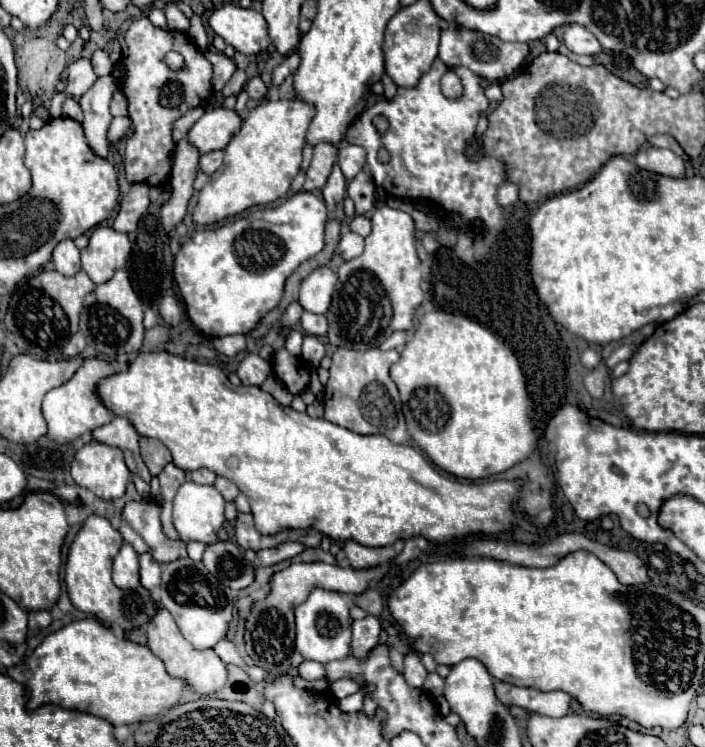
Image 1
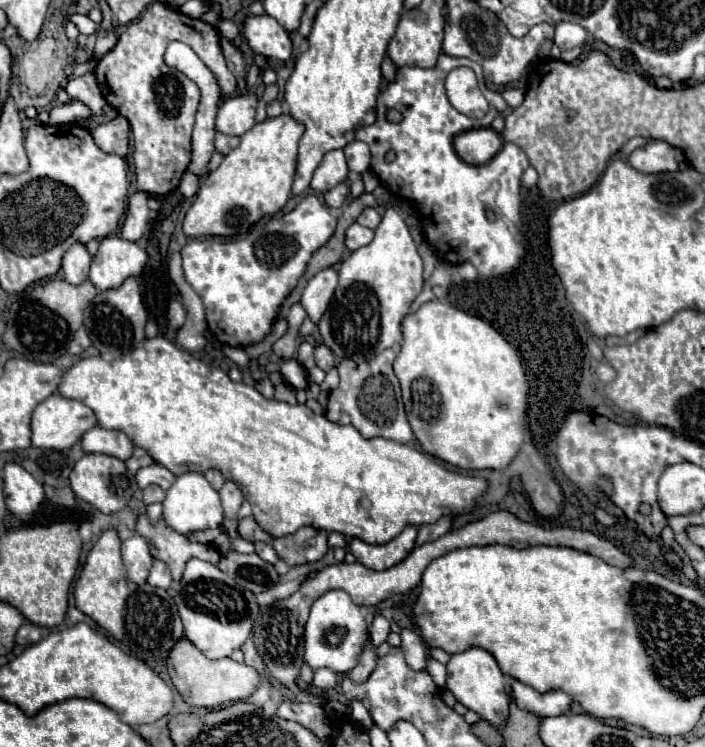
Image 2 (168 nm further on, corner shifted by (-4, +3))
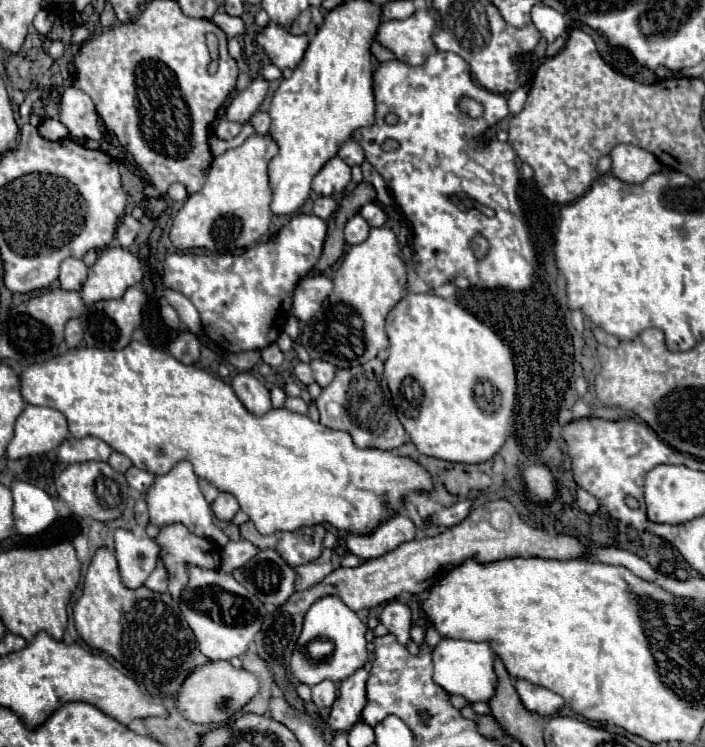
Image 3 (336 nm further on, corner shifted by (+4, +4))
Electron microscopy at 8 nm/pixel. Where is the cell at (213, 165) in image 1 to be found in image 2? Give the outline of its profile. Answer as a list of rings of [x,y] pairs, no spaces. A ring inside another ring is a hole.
[[[216,134],[214,146],[216,146],[216,152],[220,152],[220,154],[228,154],[234,146],[238,146],[238,142],[240,142],[240,138],[226,136],[226,134]]]

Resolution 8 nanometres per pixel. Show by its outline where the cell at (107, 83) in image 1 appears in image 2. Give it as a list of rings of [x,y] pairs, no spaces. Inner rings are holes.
[[[70,100],[68,104],[60,104],[60,106],[54,106],[50,110],[50,122],[48,124],[54,124],[54,126],[72,124],[74,120],[88,118],[90,114],[92,114],[92,110],[86,104],[82,104],[78,100]]]

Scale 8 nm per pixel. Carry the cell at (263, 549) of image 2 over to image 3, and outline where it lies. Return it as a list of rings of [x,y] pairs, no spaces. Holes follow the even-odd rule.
[[[246,539],[228,541],[222,547],[222,571],[232,573],[234,569],[240,569],[242,565],[246,565],[246,561],[250,561],[250,557],[254,557],[254,553],[258,553],[258,547],[254,547]]]

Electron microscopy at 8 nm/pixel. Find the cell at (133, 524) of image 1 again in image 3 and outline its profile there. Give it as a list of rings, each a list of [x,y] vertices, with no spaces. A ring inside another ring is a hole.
[[[182,523],[162,527],[156,541],[162,545],[162,563],[170,573],[170,587],[174,599],[180,597],[188,583],[188,565],[202,569],[220,567],[220,549],[212,541],[198,537],[186,529]]]

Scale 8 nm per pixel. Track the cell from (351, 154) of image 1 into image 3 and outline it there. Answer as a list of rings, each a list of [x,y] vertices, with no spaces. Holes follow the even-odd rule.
[[[348,139],[348,141],[340,147],[338,157],[342,157],[342,159],[352,167],[352,165],[360,165],[360,163],[364,161],[364,151],[362,151],[362,147],[360,147],[354,139]]]

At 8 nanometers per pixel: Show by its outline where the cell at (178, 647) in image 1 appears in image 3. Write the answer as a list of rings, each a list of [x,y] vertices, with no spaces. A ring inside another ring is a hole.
[[[214,661],[186,677],[186,681],[182,683],[182,693],[178,693],[176,697],[176,707],[188,721],[196,725],[228,725],[256,693],[258,679],[250,671],[234,669],[228,661]]]

